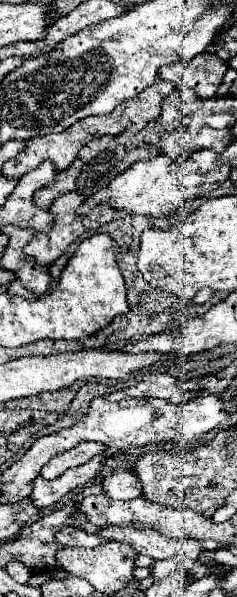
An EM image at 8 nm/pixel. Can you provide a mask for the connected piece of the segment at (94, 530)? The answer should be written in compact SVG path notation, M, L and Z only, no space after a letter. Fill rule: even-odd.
M86 526L88 534L98 534L106 540L120 540L128 542L138 554L146 554L154 560L170 558L188 552L188 556L196 556L200 546L192 538L166 538L164 534L158 534L156 530L150 528L138 528L138 526Z

